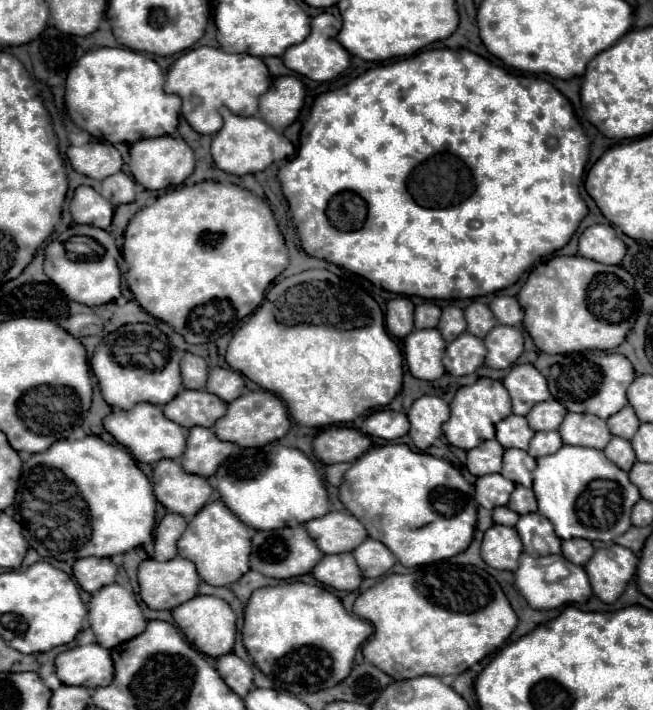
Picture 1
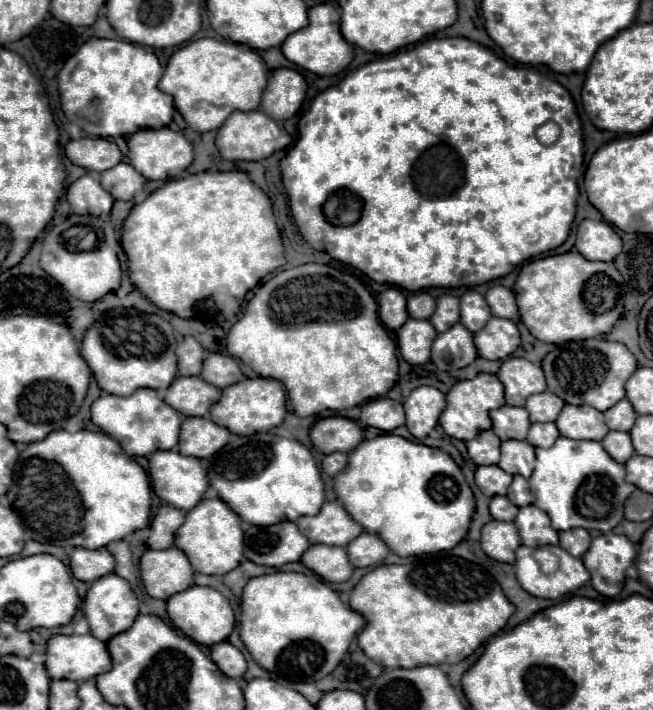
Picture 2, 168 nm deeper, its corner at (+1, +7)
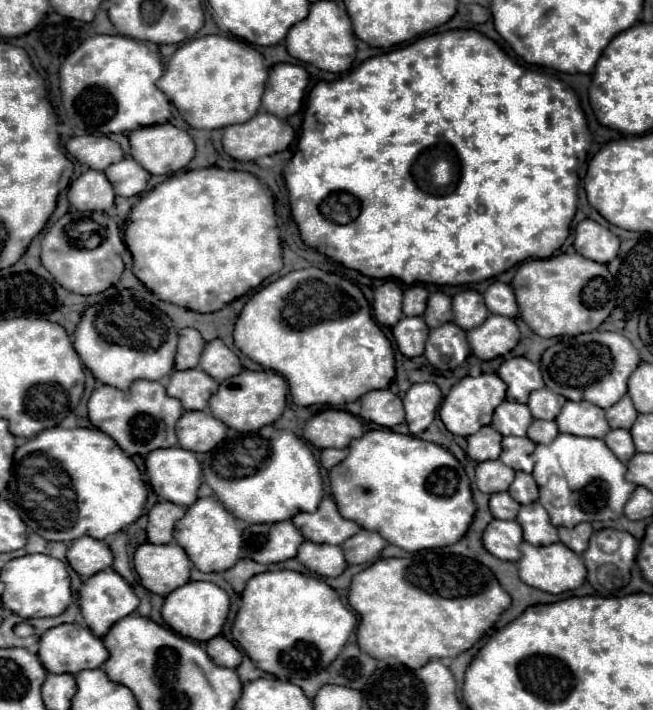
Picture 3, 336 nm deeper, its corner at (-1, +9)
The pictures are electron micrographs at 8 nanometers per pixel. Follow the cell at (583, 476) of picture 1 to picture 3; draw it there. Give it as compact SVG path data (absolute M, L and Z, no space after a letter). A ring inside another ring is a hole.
M560 433L550 445L536 445L534 459L536 465L532 475L538 483L538 501L547 510L552 525L556 527L574 527L582 521L592 523L618 519L628 497L632 495L632 489L636 489L636 485L628 483L624 477L626 465L616 459L616 455L602 439Z

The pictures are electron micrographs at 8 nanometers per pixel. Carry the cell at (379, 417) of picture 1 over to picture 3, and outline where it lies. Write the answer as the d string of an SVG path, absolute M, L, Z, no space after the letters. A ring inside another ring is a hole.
M390 389L366 393L360 399L360 403L362 403L360 417L366 421L374 421L376 425L382 425L382 427L394 427L404 421L402 399Z

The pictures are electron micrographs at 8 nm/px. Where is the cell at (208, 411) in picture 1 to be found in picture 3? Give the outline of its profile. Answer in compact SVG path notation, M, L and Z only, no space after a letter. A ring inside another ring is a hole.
M186 369L174 371L170 383L166 387L170 397L176 397L184 409L188 411L202 411L208 407L208 399L216 393L218 381L208 377L202 369Z

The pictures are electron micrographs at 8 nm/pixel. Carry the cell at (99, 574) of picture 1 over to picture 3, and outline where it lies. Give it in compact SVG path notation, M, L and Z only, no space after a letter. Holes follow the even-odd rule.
M80 537L72 541L72 545L68 547L66 559L72 565L72 569L86 579L112 565L112 551L104 541L96 541L92 537Z

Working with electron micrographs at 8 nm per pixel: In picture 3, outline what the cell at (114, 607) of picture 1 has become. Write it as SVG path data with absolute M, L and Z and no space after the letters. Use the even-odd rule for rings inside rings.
M104 569L104 571L88 577L88 579L82 583L78 595L80 595L78 603L80 603L82 617L84 617L86 625L88 625L98 637L104 637L104 635L108 633L108 629L110 629L116 621L120 621L122 617L134 613L136 607L138 607L138 603L140 603L138 597L136 597L136 593L132 591L132 587L130 587L114 569Z

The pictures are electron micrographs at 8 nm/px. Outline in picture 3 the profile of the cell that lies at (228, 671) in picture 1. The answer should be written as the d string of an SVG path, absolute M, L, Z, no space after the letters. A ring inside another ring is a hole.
M222 635L214 637L212 641L206 643L206 653L216 665L230 667L230 669L236 669L240 665L240 661L242 661L240 651L228 639L224 639Z

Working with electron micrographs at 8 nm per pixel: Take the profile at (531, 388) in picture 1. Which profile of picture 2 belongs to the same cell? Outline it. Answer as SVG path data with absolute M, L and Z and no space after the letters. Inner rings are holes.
M520 357L506 359L496 375L504 385L506 405L512 407L524 407L530 395L546 391L546 379L542 367L530 363L528 359Z

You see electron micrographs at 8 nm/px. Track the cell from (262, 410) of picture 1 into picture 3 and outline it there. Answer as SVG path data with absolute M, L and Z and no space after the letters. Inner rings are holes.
M244 369L242 373L238 373L236 377L224 379L218 387L218 391L210 397L210 411L216 419L224 421L224 425L240 431L240 433L248 433L248 431L256 431L262 429L264 425L274 423L286 405L286 379L270 369L262 369L262 371L248 371Z

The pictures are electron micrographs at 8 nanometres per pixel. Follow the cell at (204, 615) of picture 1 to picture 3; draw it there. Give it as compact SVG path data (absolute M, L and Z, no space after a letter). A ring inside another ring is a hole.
M188 581L188 585L182 585L180 589L174 589L162 607L162 621L180 633L182 637L194 639L194 641L210 641L222 631L222 625L226 623L230 611L230 599L224 589L220 589L214 583L208 581Z

